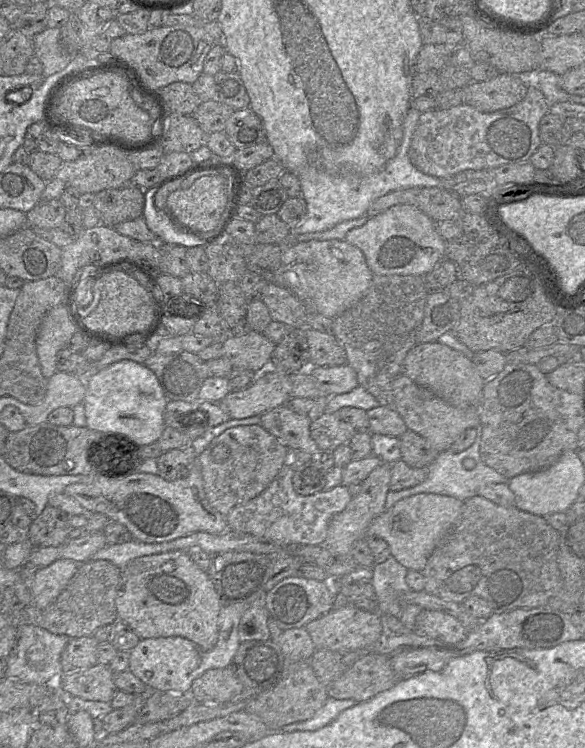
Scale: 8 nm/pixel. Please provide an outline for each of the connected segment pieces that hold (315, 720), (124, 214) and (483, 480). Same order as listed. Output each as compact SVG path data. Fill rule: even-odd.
M328 697L321 709L312 718L286 725L282 728L282 732L316 731L333 722L341 712L356 704L358 702L353 699L334 699Z
M134 183L120 188L104 189L95 194L93 203L101 224L110 227L143 217L144 205L144 189Z
M481 425L476 427L476 438L474 443L462 452L446 450L440 452L434 461L428 465L427 478L420 484L399 490L389 491L386 498L386 509L391 508L399 500L421 493L433 493L455 497L463 502L478 495L480 487L487 484L507 484L508 479L491 467L485 465L480 458Z

